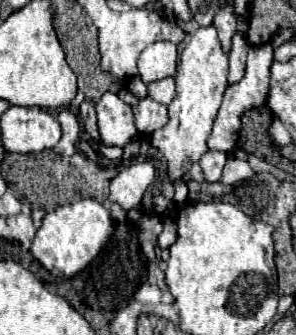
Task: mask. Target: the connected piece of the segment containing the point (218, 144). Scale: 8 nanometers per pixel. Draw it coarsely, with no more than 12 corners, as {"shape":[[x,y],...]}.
{"shape":[[272,44],[250,46],[246,74],[226,88],[210,150],[236,146],[240,118],[270,90]]}

